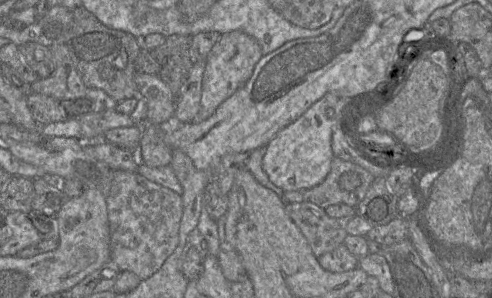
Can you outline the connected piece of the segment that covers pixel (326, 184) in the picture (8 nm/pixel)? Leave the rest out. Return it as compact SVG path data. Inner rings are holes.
M333 157L330 171L320 184L305 190L283 191L283 199L285 203L309 201L323 209L340 203L356 207L373 181L373 175L363 167Z

